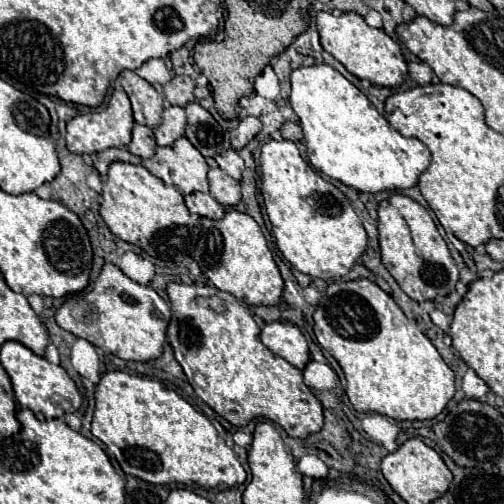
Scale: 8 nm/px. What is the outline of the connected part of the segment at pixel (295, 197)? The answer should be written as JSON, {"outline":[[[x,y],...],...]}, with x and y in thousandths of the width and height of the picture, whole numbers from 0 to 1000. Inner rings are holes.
{"outline":[[[536,278],[520,290],[516,306],[516,333],[520,333],[520,393],[532,421],[532,433],[540,440],[540,464],[548,472],[552,496],[563,504],[563,512],[599,544],[611,544],[619,552],[659,556],[687,548],[702,520],[718,508],[726,496],[726,456],[706,429],[702,413],[694,409],[690,393],[659,369],[651,357],[643,357],[599,310],[591,290],[579,278]]]}

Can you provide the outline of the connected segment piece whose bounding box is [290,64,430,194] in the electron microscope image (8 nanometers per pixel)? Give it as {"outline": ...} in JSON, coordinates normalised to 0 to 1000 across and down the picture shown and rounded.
{"outline":[[[651,127],[587,135],[575,147],[575,163],[579,163],[575,210],[595,234],[595,250],[603,258],[611,290],[611,313],[631,341],[663,357],[675,357],[679,365],[698,369],[714,381],[746,385],[762,377],[798,377],[821,369],[829,361],[829,349],[853,329],[853,298],[833,278],[806,274],[794,262],[786,262],[770,246],[770,238],[742,214],[742,206],[667,135]]]}

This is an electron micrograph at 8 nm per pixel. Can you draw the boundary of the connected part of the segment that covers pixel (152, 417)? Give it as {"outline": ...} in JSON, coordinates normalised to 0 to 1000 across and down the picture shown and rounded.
{"outline":[[[210,738],[202,742],[190,778],[190,817],[183,833],[183,861],[214,889],[214,897],[234,913],[238,929],[270,948],[302,960],[357,960],[371,966],[444,968],[480,960],[488,952],[488,933],[480,929],[468,897],[448,885],[433,865],[429,849],[409,825],[389,817],[361,786],[341,770],[325,766],[317,754],[292,746],[270,746],[254,738]]]}

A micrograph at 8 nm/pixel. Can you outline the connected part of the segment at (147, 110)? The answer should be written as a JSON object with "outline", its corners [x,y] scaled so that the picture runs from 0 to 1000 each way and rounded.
{"outline":[[[242,139],[238,167],[262,202],[266,238],[274,246],[290,246],[302,258],[313,254],[317,250],[317,226],[325,218],[325,194],[310,183],[310,175],[262,139]]]}

